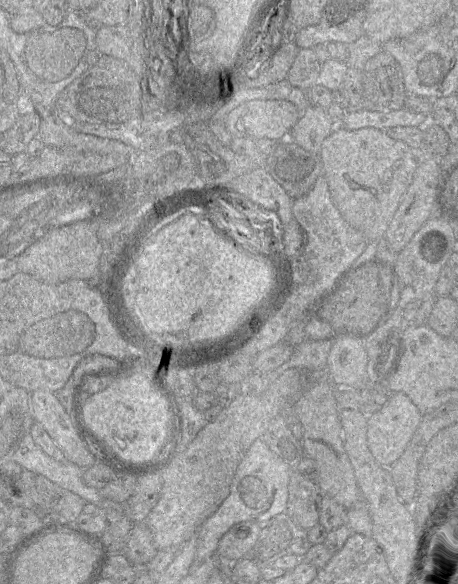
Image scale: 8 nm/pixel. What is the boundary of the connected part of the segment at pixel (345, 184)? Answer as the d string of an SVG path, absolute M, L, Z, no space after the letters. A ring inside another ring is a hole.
M335 127L322 143L320 158L335 207L368 242L378 242L411 184L418 166L418 153L404 142L389 137L384 130Z

